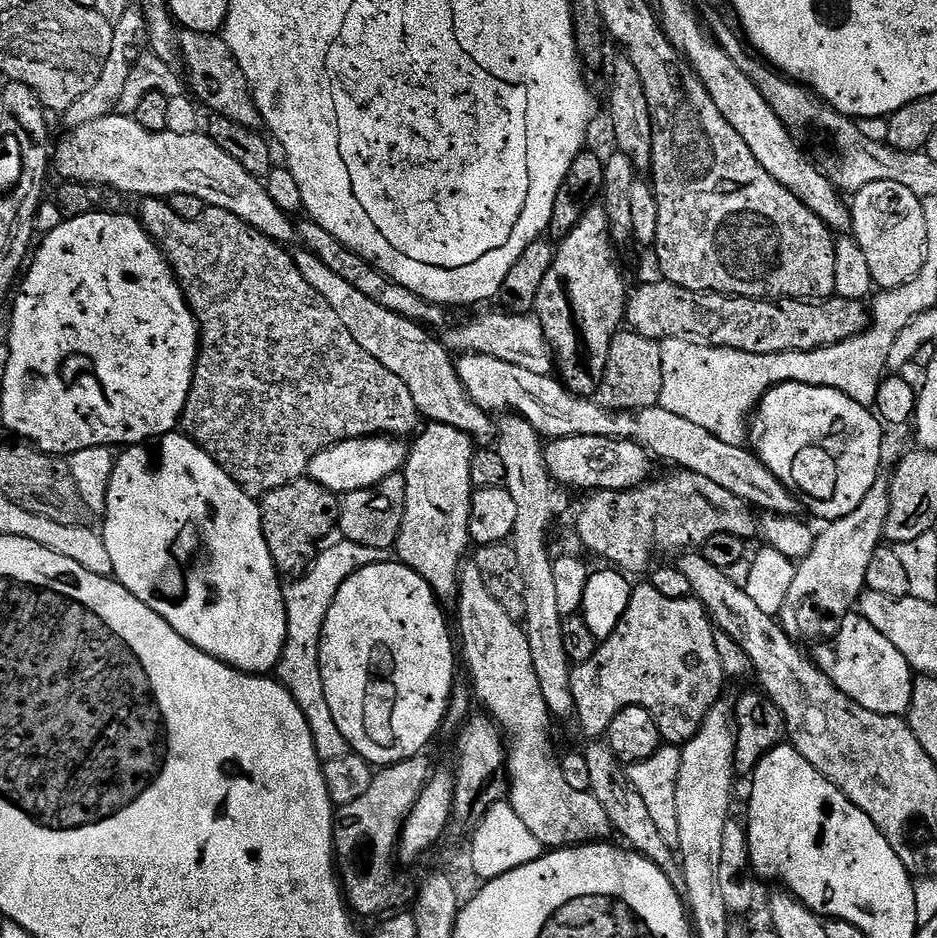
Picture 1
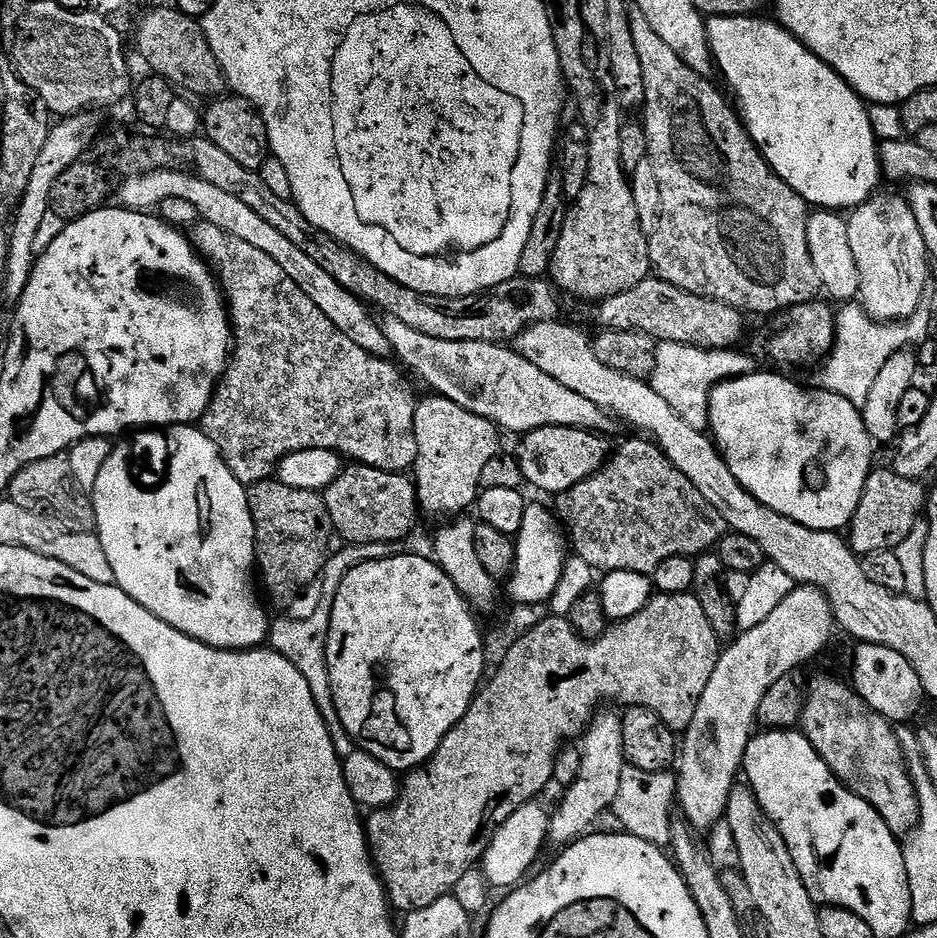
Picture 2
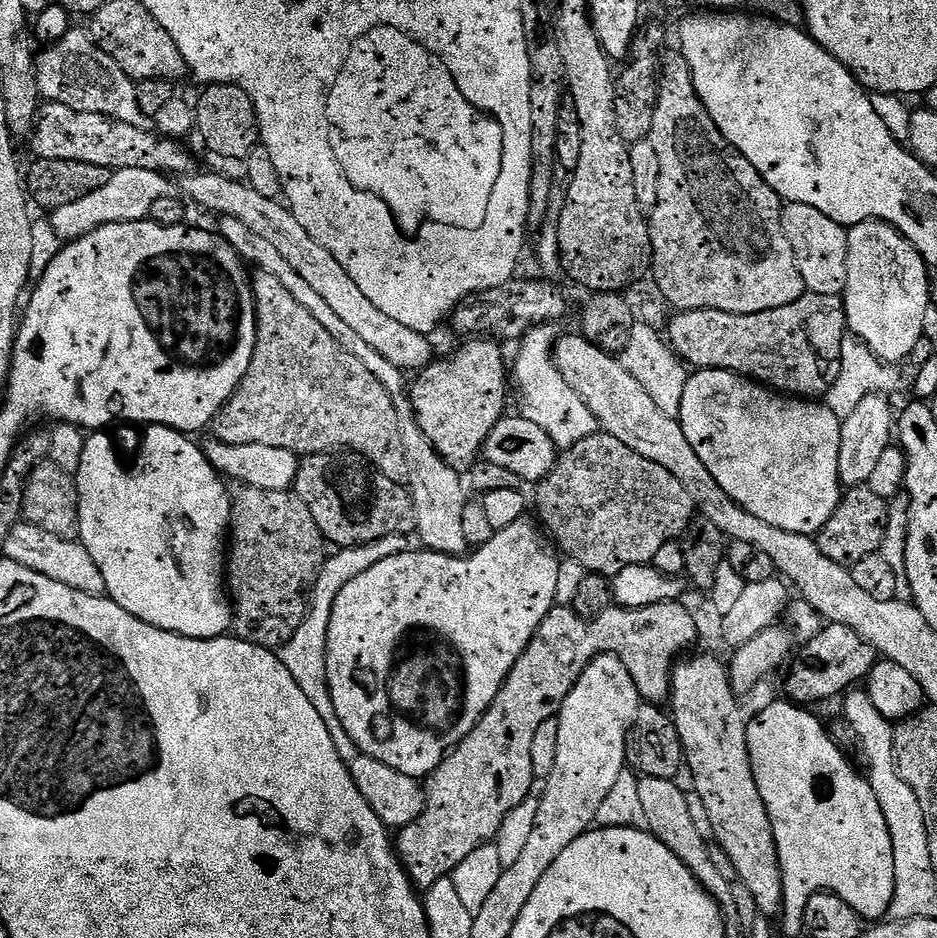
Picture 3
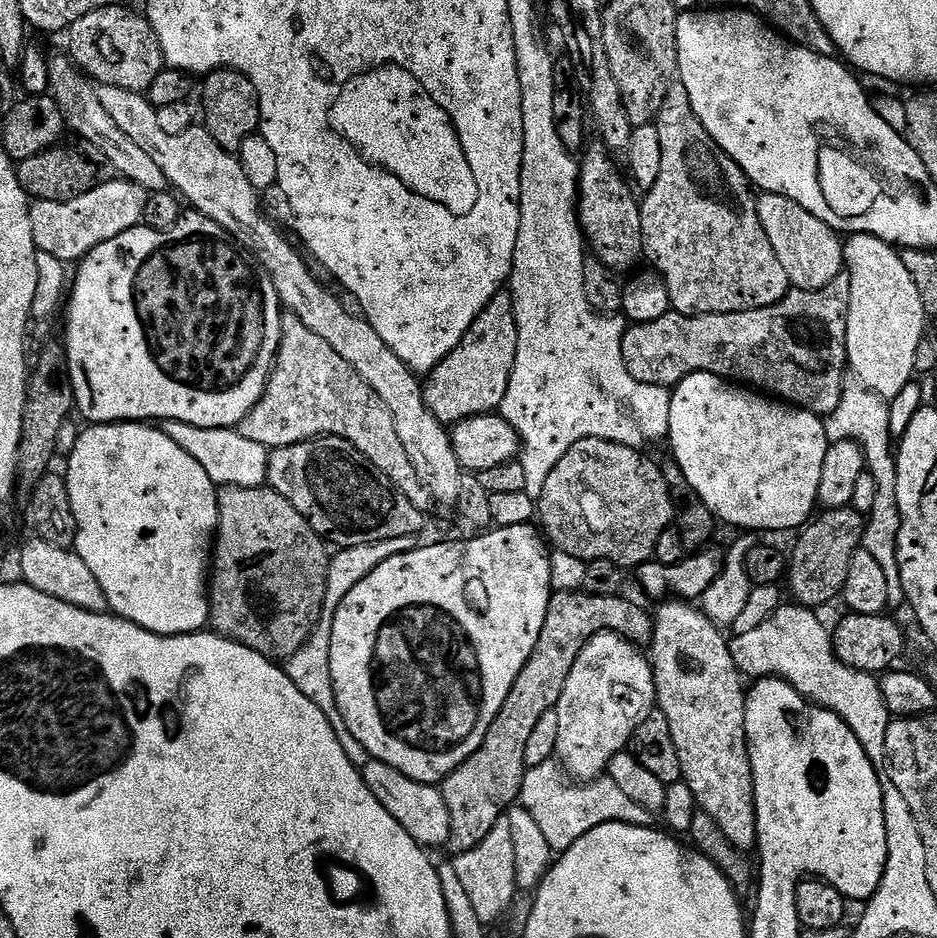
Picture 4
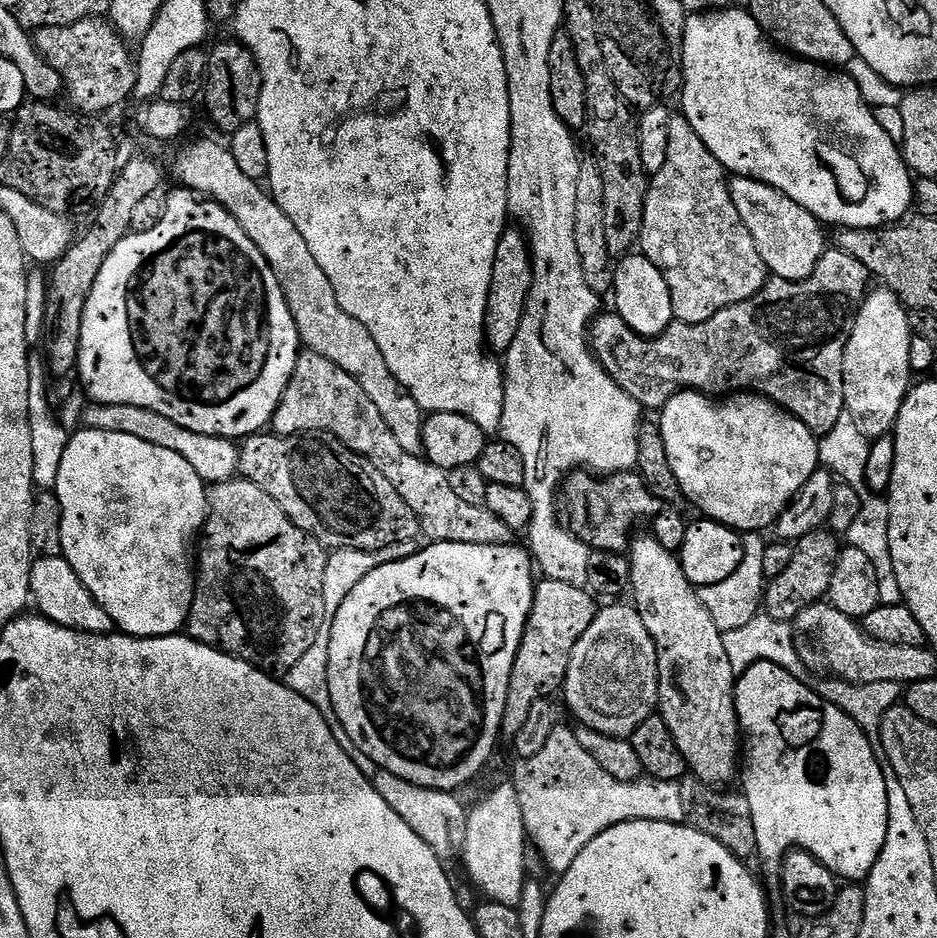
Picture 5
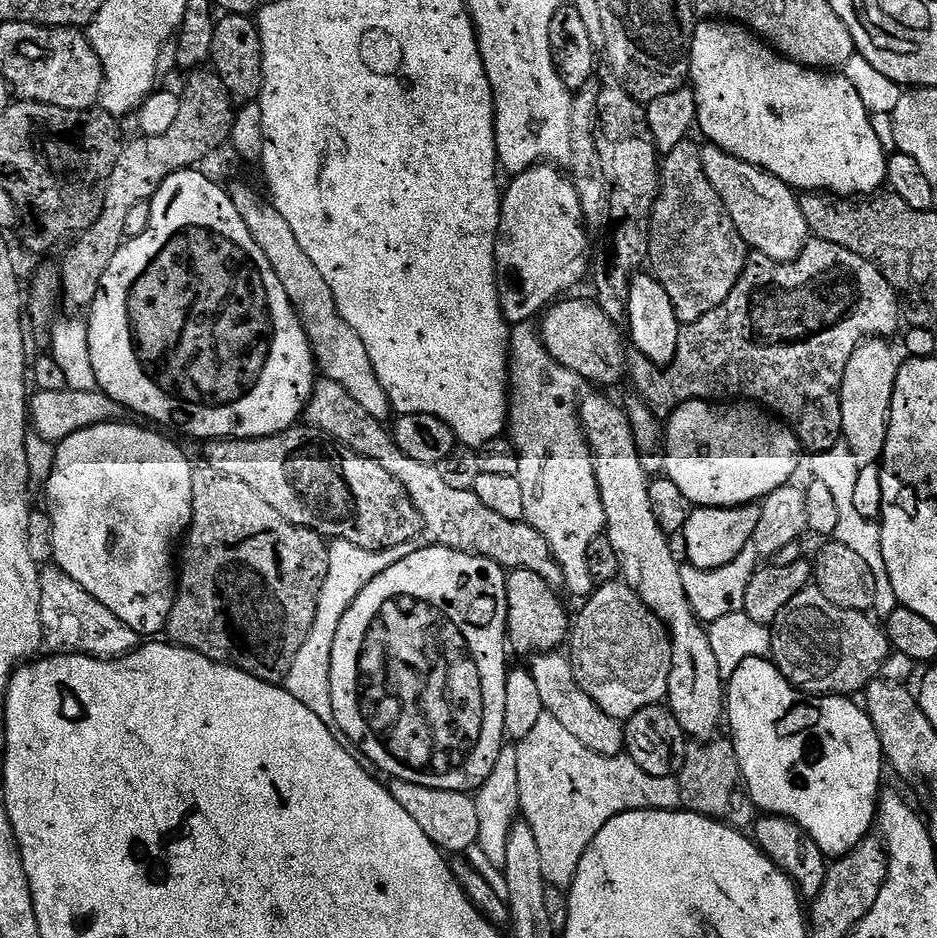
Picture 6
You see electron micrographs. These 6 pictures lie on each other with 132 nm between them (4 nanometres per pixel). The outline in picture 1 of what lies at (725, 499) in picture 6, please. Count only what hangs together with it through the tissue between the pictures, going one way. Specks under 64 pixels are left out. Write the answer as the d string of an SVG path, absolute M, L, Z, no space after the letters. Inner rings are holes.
M779 384L761 398L754 413L754 451L783 484L799 493L803 507L805 504L823 522L831 522L846 518L846 514L858 510L862 498L870 494L870 486L874 486L877 476L881 475L883 427L885 425L872 408L863 408L861 404L854 402L854 398L838 390L809 384Z

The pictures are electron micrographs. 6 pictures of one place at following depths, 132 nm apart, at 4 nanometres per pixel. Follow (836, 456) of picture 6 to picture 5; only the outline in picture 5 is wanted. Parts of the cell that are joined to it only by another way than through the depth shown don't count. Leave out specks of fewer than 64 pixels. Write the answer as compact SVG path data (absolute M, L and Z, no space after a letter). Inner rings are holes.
M845 414L838 418L838 426L834 426L834 430L819 437L818 443L821 465L860 495L858 518L846 534L847 543L862 550L862 554L866 554L866 558L874 562L874 570L878 570L878 590L881 594L899 593L898 574L894 574L894 562L890 558L890 506L887 499L881 493L872 491L864 480L866 462L872 449L869 437L856 425L852 416Z

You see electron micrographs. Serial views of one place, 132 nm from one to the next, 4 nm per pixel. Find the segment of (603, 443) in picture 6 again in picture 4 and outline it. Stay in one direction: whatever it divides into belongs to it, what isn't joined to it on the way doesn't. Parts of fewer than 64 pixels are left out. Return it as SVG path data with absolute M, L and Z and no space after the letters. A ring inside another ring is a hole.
M668 598L660 609L655 609L650 645L652 677L656 683L658 710L670 722L670 734L678 749L678 762L682 762L682 783L690 789L699 811L710 814L730 838L735 848L751 853L756 846L756 799L754 778L746 738L746 684L734 658L731 657L729 641L717 625L710 623L699 607L679 598Z

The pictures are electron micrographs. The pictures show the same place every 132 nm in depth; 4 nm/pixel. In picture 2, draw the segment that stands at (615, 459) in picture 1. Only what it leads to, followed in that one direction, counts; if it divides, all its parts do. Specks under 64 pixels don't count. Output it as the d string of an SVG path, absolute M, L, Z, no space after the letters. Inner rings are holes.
M546 426L523 433L519 440L520 445L514 449L518 466L525 481L529 485L533 484L540 492L568 492L575 484L594 475L606 461L606 452L604 454L604 448L600 445L601 437L583 432L580 428Z

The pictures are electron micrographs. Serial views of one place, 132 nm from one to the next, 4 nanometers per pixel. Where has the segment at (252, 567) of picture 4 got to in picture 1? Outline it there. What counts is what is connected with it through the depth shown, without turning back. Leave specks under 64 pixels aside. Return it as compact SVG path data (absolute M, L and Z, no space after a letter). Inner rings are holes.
M310 478L270 490L259 501L259 506L266 546L270 546L277 572L288 578L298 577L308 570L316 559L322 538L340 523L340 496Z

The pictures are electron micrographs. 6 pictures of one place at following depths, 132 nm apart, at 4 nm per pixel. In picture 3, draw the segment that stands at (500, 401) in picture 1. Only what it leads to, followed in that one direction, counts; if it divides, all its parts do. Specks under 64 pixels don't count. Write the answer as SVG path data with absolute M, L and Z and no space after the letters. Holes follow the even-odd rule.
M193 170L186 176L179 177L178 188L189 201L194 200L198 207L205 208L208 212L217 212L217 217L229 216L238 222L246 222L254 234L259 234L265 242L271 242L278 249L278 254L294 266L294 270L306 283L312 287L326 301L326 306L350 326L350 330L355 330L373 350L378 350L386 362L394 362L405 373L412 374L421 368L425 368L432 363L434 353L432 344L427 335L418 330L409 330L402 326L402 322L394 322L387 314L382 314L370 298L362 292L361 287L342 270L342 262L326 250L319 242L314 242L310 234L302 227L302 222L294 218L292 209L287 203L280 200L271 200L258 194L258 190L251 188L243 179L231 180L228 176L219 176L216 172L200 172Z

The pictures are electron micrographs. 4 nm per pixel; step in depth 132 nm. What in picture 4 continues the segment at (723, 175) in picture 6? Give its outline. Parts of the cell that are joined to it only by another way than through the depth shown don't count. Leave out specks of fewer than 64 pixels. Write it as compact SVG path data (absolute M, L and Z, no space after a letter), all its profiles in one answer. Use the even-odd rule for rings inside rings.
M765 192L757 199L758 218L762 218L762 230L766 230L766 238L770 238L770 246L774 246L774 254L778 254L778 262L782 262L782 267L786 269L789 285L793 289L802 292L813 292L822 290L838 278L838 274L845 271L844 266L844 240L841 233L835 228L822 222L810 210L802 210L798 202L794 202L785 196L779 196L773 192Z

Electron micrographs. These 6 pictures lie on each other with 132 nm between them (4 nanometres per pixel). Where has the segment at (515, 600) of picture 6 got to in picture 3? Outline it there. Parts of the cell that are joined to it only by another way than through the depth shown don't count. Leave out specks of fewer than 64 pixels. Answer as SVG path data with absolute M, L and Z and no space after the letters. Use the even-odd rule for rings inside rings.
M667 600L645 608L622 608L613 606L598 618L584 620L568 606L554 606L538 626L536 637L528 643L526 650L514 662L498 698L488 707L488 712L470 730L458 747L452 749L440 765L426 777L424 789L424 809L414 822L399 829L394 848L404 865L413 885L427 890L440 880L451 877L456 867L484 845L491 845L496 839L506 814L518 806L526 797L533 795L532 783L537 779L534 774L532 751L542 722L553 719L563 706L570 690L582 678L586 666L596 657L615 654L630 670L634 686L638 686L641 701L657 706L663 705L672 694L672 670L681 659L683 648L688 648L700 636L696 620L684 602Z

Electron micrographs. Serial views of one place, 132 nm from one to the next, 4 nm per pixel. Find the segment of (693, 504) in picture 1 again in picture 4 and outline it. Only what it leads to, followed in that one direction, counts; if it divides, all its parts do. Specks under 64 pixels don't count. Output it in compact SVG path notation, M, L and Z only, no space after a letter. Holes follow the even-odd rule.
M588 438L575 443L559 459L546 483L537 493L537 517L551 547L585 563L612 561L631 570L649 563L656 553L658 539L675 521L675 504L660 464L648 458L641 449L622 446L609 440Z

